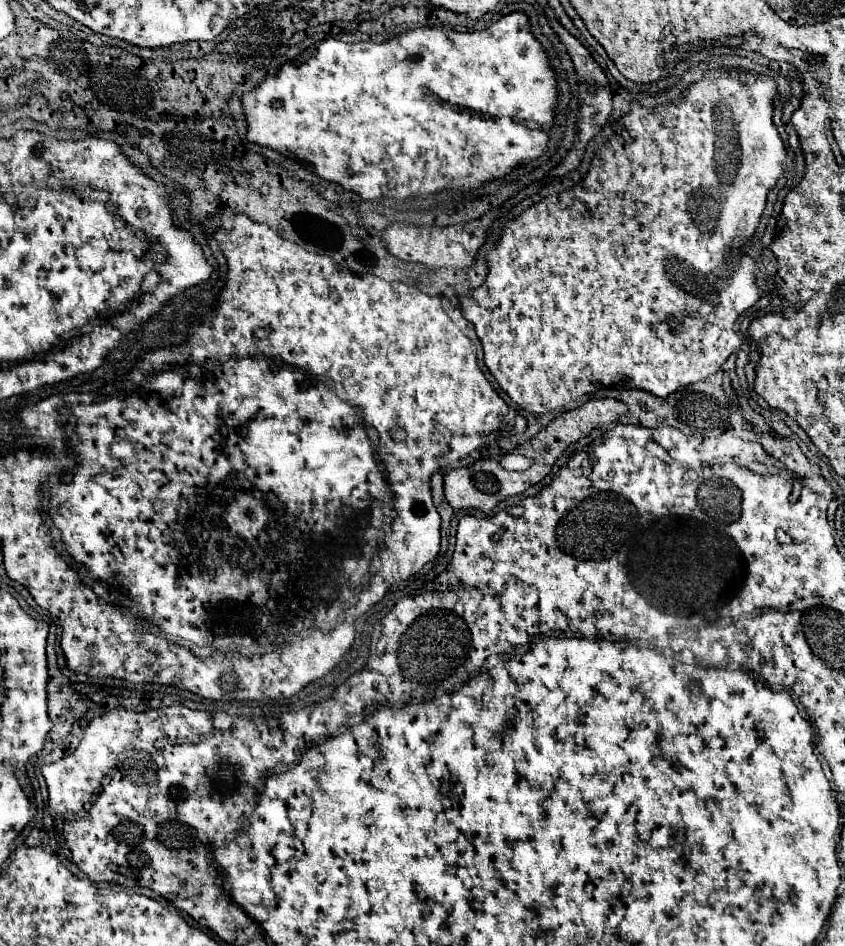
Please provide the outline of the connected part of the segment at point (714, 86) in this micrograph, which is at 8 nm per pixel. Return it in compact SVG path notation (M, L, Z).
M711 70L705 78L685 90L677 104L672 102L657 112L645 110L641 104L631 104L631 112L615 124L615 134L611 136L607 150L601 150L593 158L591 168L581 184L563 194L541 200L537 206L529 208L505 226L499 244L487 254L489 274L485 284L467 296L461 296L461 306L463 316L473 322L483 344L485 366L517 406L533 414L562 411L571 408L574 401L583 400L587 394L597 392L599 386L643 388L659 398L665 398L679 386L693 384L715 374L741 346L743 340L733 330L733 324L741 312L751 308L763 296L755 284L753 258L743 254L741 248L751 242L765 210L767 192L777 184L779 176L783 174L783 164L787 162L783 140L771 120L775 92L777 86L771 78L763 78L753 72Z

